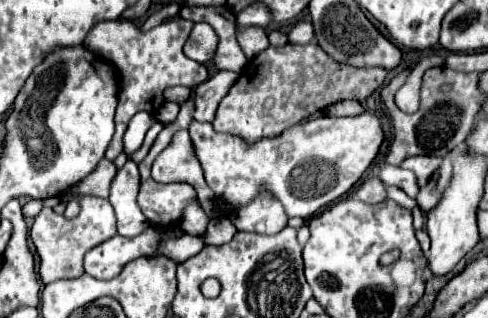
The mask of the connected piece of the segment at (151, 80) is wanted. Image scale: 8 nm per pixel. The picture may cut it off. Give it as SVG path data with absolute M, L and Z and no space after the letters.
M175 17L179 21L165 21L149 31L143 31L137 27L133 21L127 19L117 19L117 21L103 21L95 25L89 35L85 37L85 47L93 51L95 55L111 61L117 67L121 75L121 85L123 93L119 93L119 105L115 113L115 135L107 147L105 157L113 161L121 151L123 151L123 133L131 121L131 117L139 111L157 111L159 95L163 95L165 87L173 85L185 85L185 87L197 87L207 79L207 69L205 65L191 61L183 53L183 43L187 41L193 23L185 21L181 17Z

